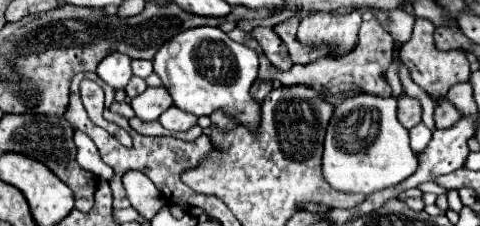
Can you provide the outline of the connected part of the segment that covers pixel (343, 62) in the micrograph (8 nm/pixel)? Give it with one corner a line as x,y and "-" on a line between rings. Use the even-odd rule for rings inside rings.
373,17
371,21
363,21
361,29
359,29
359,45
347,53
345,57
325,57
325,59
317,59
309,65
293,65
289,71
281,71
277,67
273,67
269,63
269,59
261,53
259,55
259,79
277,79
281,81
281,85
305,85
309,89
323,89
329,93
343,93
343,91
351,91
355,87
363,89
365,93
373,93
379,97
389,97
391,95
391,85
385,79
385,71
393,61
393,37
389,35
389,31
377,21
377,17

